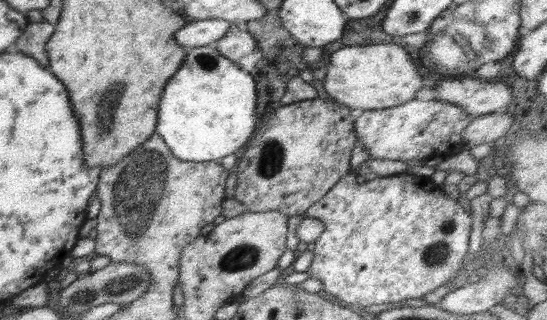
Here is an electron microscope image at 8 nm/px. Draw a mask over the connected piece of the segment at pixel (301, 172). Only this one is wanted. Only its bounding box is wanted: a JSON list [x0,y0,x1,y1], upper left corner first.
[235,97,358,217]

